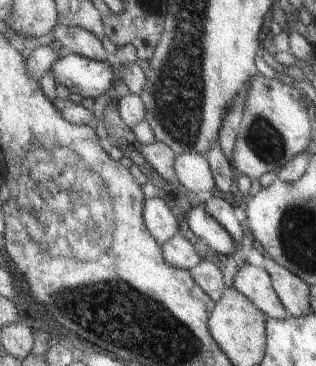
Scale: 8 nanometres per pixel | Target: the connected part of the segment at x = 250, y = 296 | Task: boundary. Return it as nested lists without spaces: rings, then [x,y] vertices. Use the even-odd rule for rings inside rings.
[[[243,262],[234,273],[231,286],[238,293],[242,293],[266,317],[274,319],[286,317],[284,308],[272,291],[270,278],[262,268]]]

